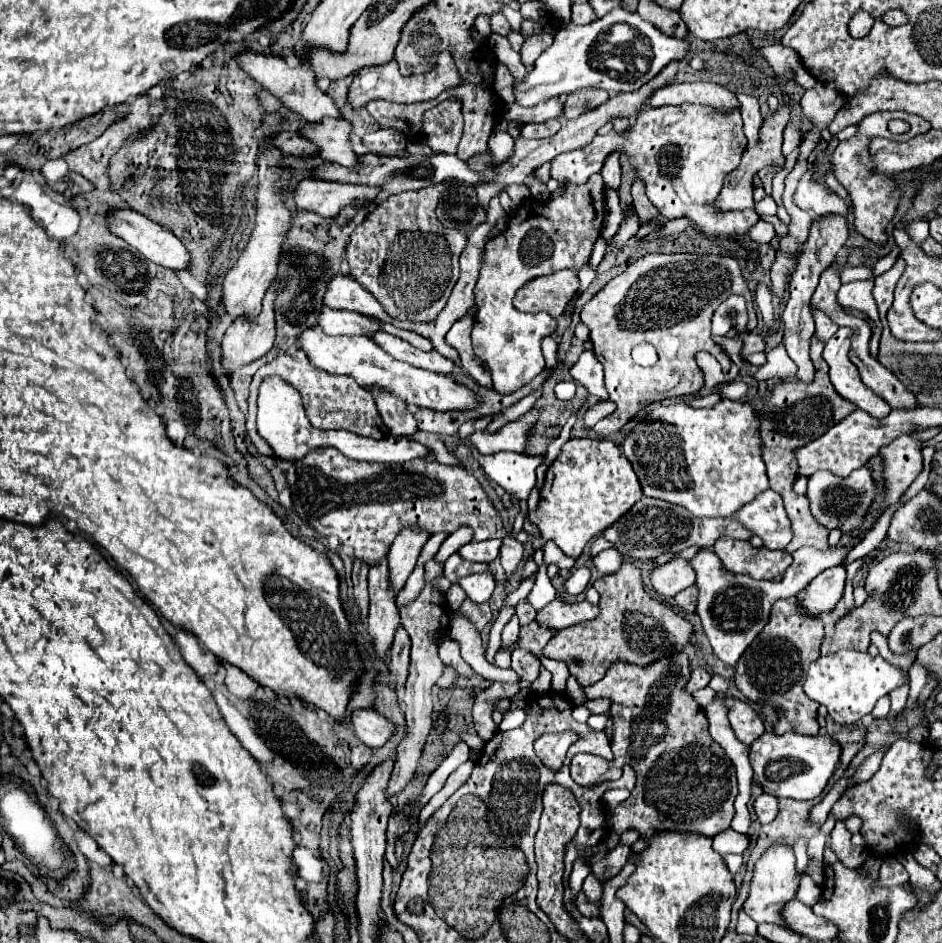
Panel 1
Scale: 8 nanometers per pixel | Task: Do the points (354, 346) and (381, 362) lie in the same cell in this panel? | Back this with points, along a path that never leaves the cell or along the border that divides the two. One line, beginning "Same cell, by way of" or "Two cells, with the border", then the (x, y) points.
Same cell, by way of (370, 349)

